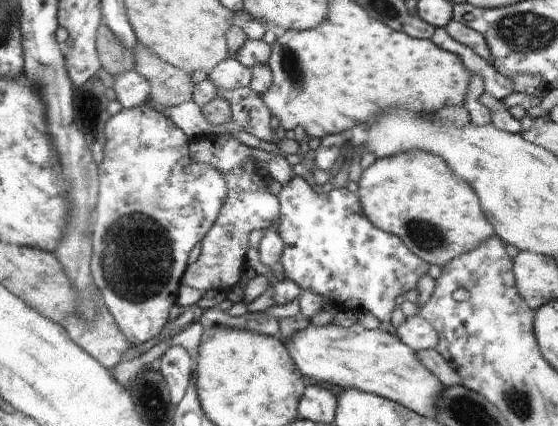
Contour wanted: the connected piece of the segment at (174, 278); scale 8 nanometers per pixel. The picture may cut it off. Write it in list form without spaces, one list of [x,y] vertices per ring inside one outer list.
[[[146,104],[141,105],[141,107],[135,107],[135,109],[123,108],[119,113],[112,114],[105,122],[102,143],[104,158],[98,164],[99,187],[96,208],[93,213],[95,222],[91,226],[92,253],[89,269],[91,269],[91,277],[93,277],[94,284],[101,291],[103,305],[107,307],[115,323],[119,326],[121,333],[131,343],[131,347],[139,349],[145,343],[149,343],[155,335],[159,335],[159,331],[170,320],[169,314],[171,313],[171,307],[177,304],[181,278],[183,273],[185,273],[185,269],[187,269],[189,253],[213,227],[221,207],[225,203],[225,197],[227,197],[225,179],[223,179],[223,175],[217,169],[213,169],[209,165],[193,163],[188,150],[189,139],[185,133],[167,115],[163,115],[161,111],[156,111],[155,108]]]

